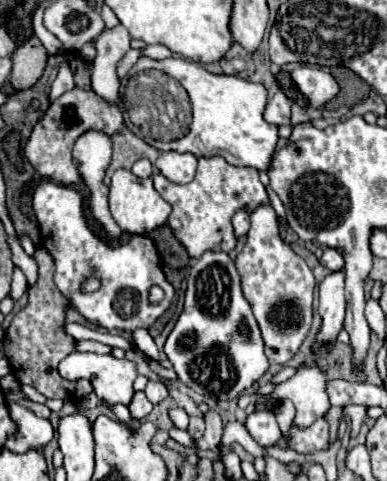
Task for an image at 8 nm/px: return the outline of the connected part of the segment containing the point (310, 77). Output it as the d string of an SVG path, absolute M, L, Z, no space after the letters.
M297 66L291 72L291 78L299 92L309 100L311 108L323 108L339 92L337 80L317 66Z

